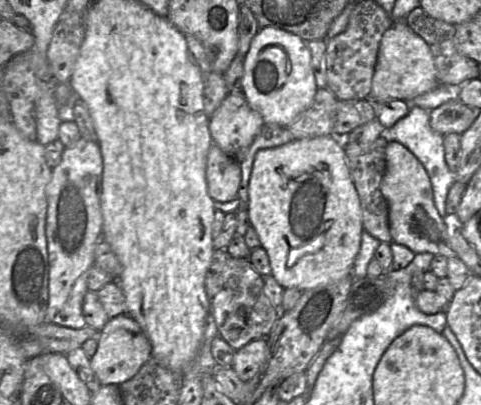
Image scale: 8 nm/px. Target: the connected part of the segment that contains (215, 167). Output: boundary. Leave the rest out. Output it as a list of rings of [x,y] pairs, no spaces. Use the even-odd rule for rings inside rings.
[[[212,143],[207,158],[206,179],[212,199],[229,202],[238,196],[242,180],[241,162]]]

